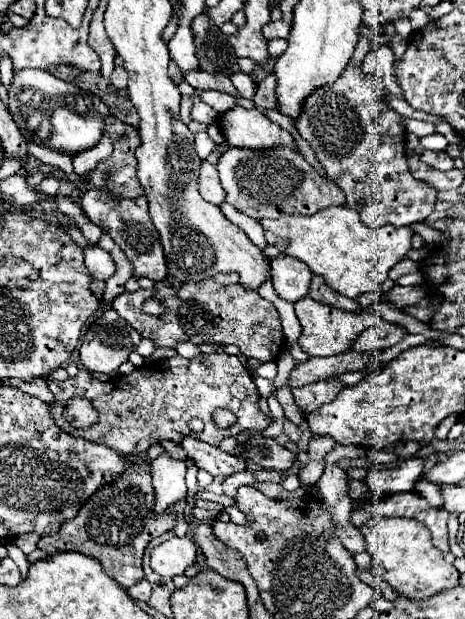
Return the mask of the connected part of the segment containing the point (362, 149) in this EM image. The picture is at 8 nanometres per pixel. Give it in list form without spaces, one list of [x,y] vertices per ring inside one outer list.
[[[383,45],[370,51],[365,58],[370,61],[370,73],[362,74],[362,64],[346,68],[334,84],[316,88],[302,104],[302,112],[296,120],[296,128],[304,140],[312,146],[320,166],[326,170],[326,176],[336,182],[346,194],[346,206],[360,212],[364,224],[376,228],[384,224],[408,226],[414,222],[426,220],[436,204],[436,188],[424,180],[416,180],[410,174],[406,152],[404,152],[404,118],[390,108],[388,98],[380,96],[378,90],[384,88],[383,76],[387,62],[394,64],[395,56],[390,47]]]

